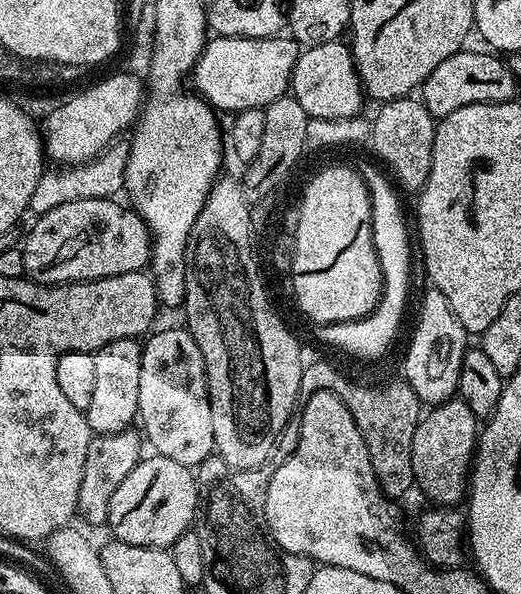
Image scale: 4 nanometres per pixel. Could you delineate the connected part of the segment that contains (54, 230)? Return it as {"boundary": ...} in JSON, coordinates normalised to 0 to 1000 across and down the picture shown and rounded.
{"boundary":[[[221,333],[140,337],[132,343],[117,343],[94,357],[73,362],[52,394],[52,402],[40,407],[50,466],[61,475],[119,478],[177,475],[188,468],[232,465],[240,458],[273,456],[290,439],[290,391],[269,360],[230,340]]]}

